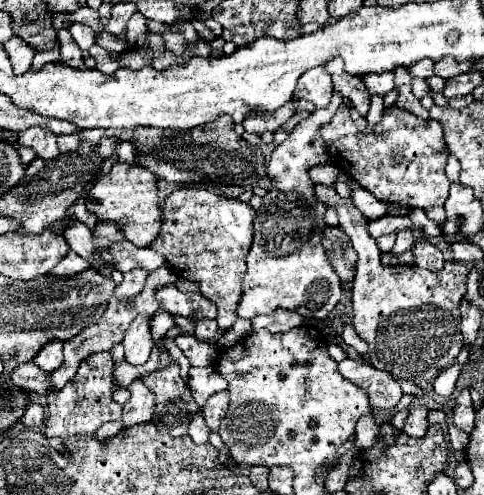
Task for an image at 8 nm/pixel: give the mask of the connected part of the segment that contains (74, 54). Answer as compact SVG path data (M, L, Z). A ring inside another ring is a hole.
M58 30L58 40L60 40L60 62L62 64L70 64L76 68L84 68L84 58L82 58L82 50L78 48L78 44L74 44L74 38L70 36L68 30Z

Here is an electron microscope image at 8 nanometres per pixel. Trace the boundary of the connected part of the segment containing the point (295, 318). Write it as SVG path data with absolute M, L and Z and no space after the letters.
M278 308L271 315L258 315L252 319L252 331L267 329L275 333L284 333L292 328L307 324L308 320L296 311Z

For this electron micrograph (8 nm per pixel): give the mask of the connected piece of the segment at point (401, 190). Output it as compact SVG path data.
M342 104L332 122L320 128L320 136L328 146L330 162L378 200L424 210L436 208L432 220L438 222L438 226L446 222L444 202L450 182L444 174L444 166L448 150L438 120L422 120L402 108L386 108L382 122L378 122L372 132L360 132L350 118L350 108Z

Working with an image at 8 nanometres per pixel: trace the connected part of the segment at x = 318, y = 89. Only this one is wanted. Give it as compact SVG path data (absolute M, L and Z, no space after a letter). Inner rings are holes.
M322 66L312 68L310 72L304 72L298 78L298 86L294 90L294 98L308 100L316 108L326 108L326 104L330 102L330 96L332 96L330 74Z

